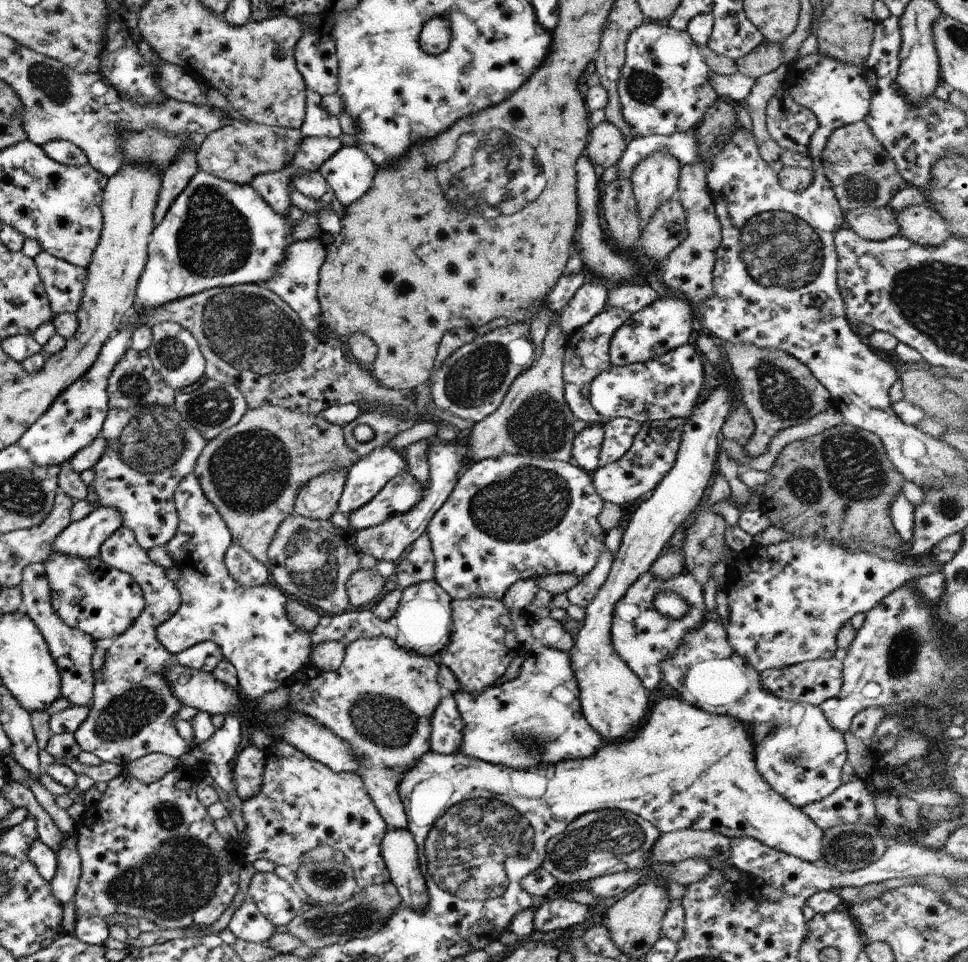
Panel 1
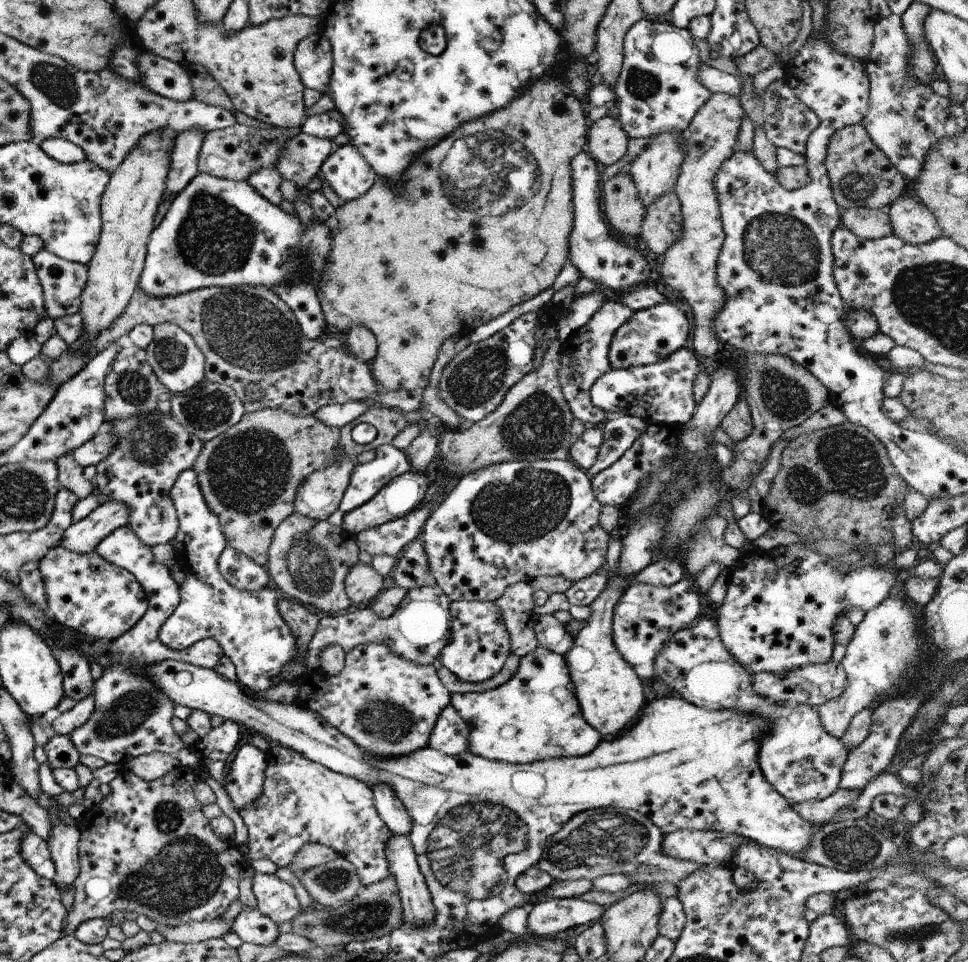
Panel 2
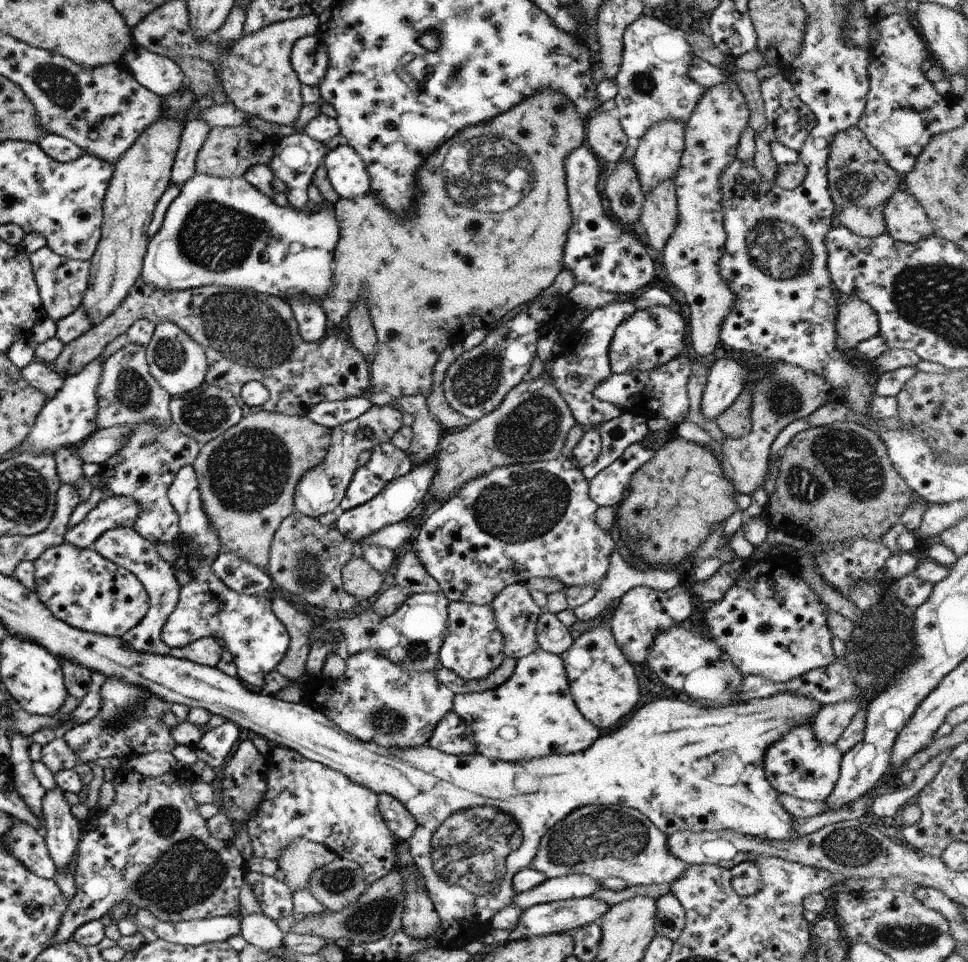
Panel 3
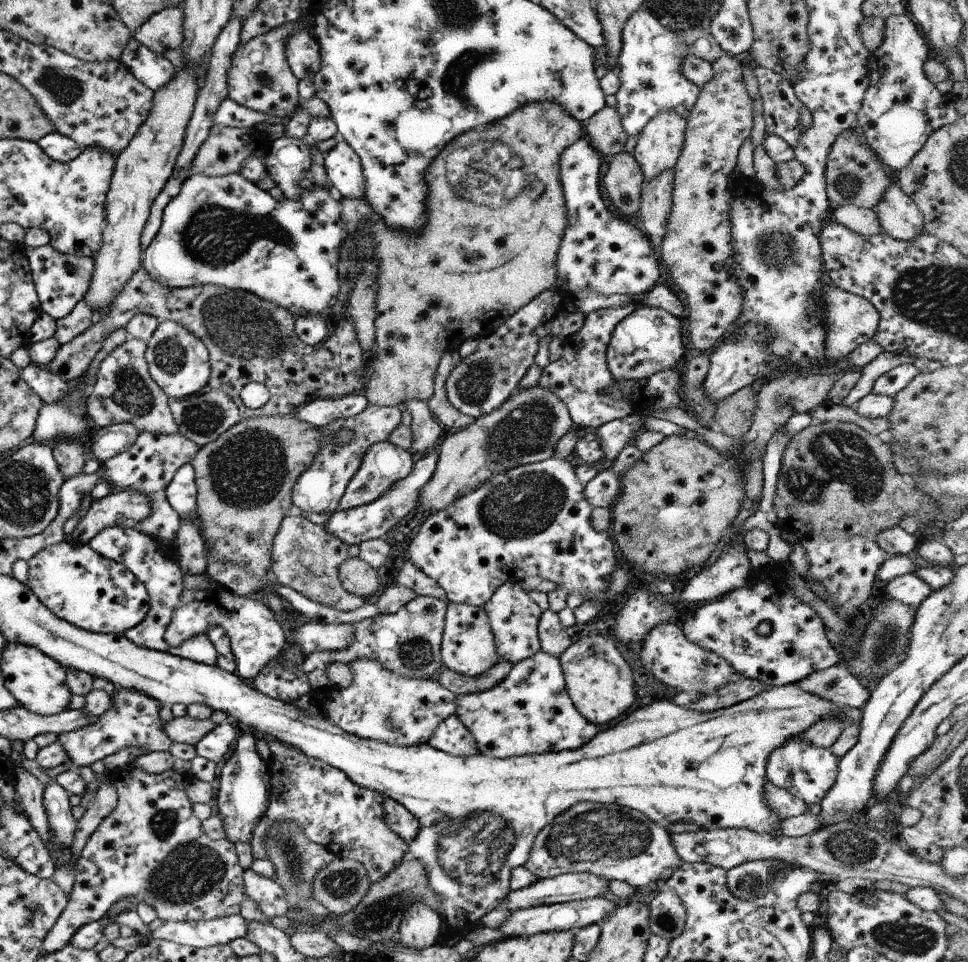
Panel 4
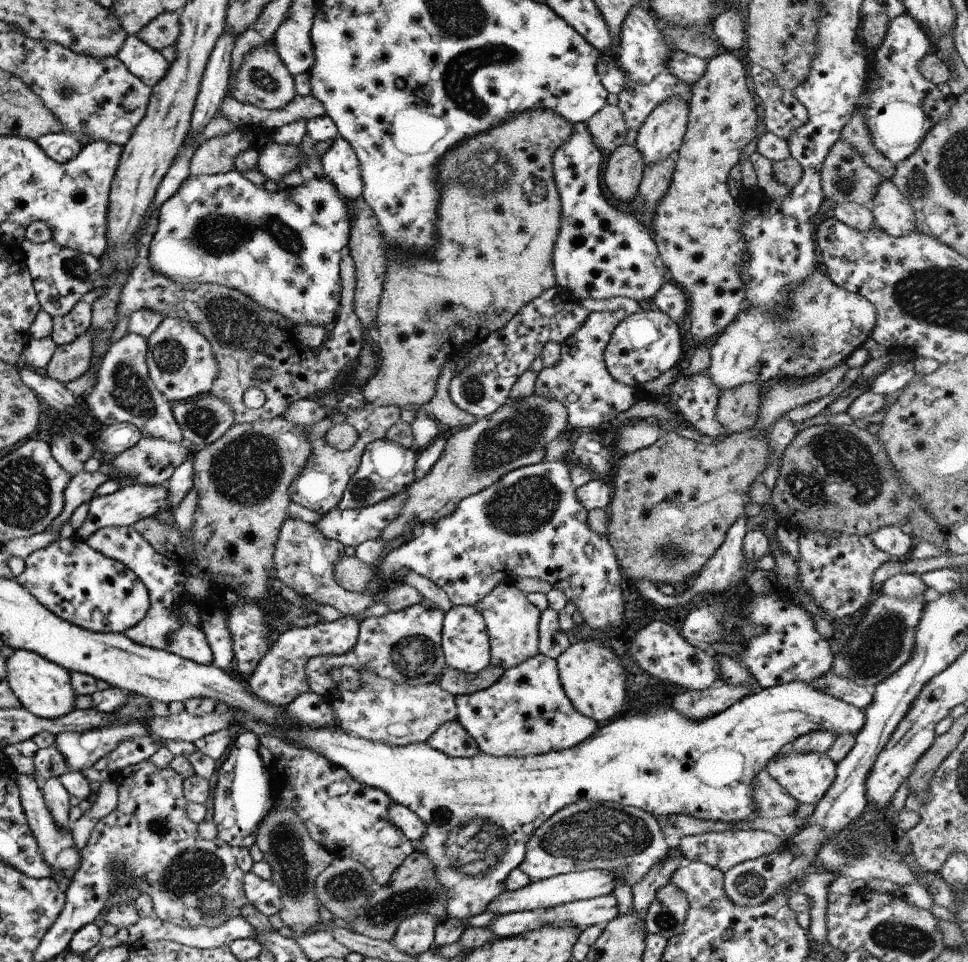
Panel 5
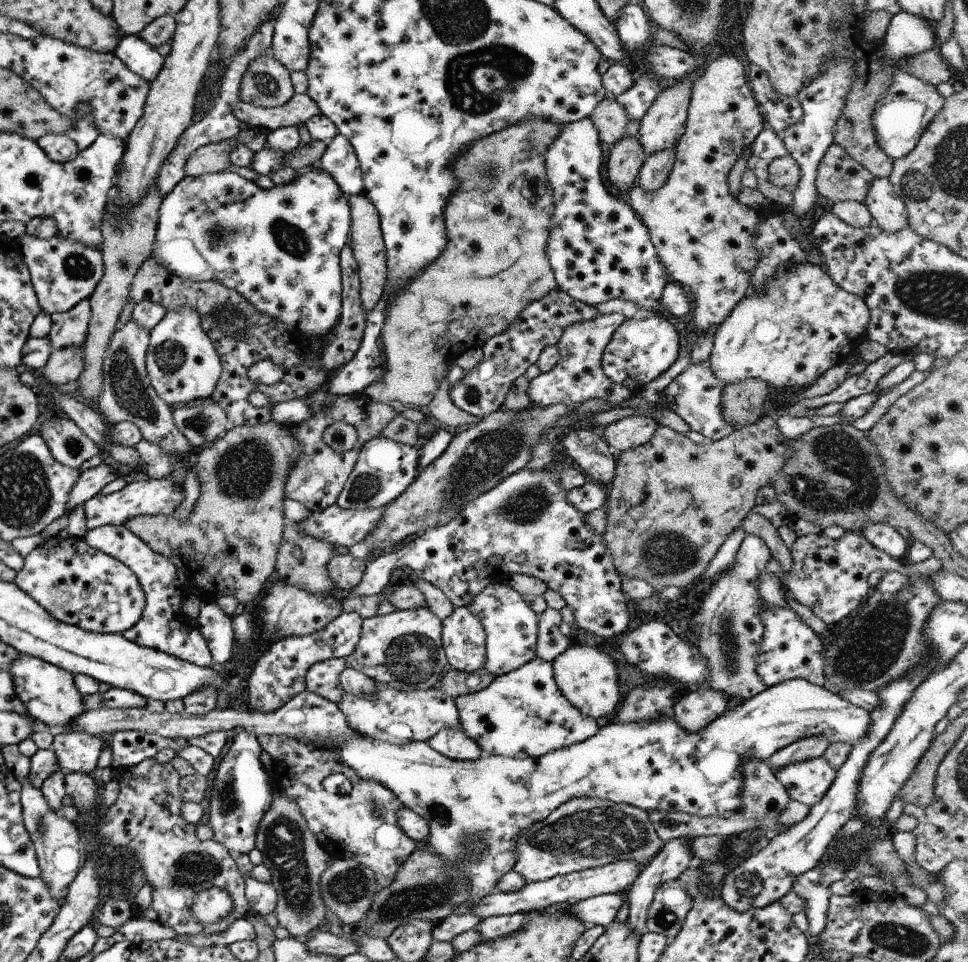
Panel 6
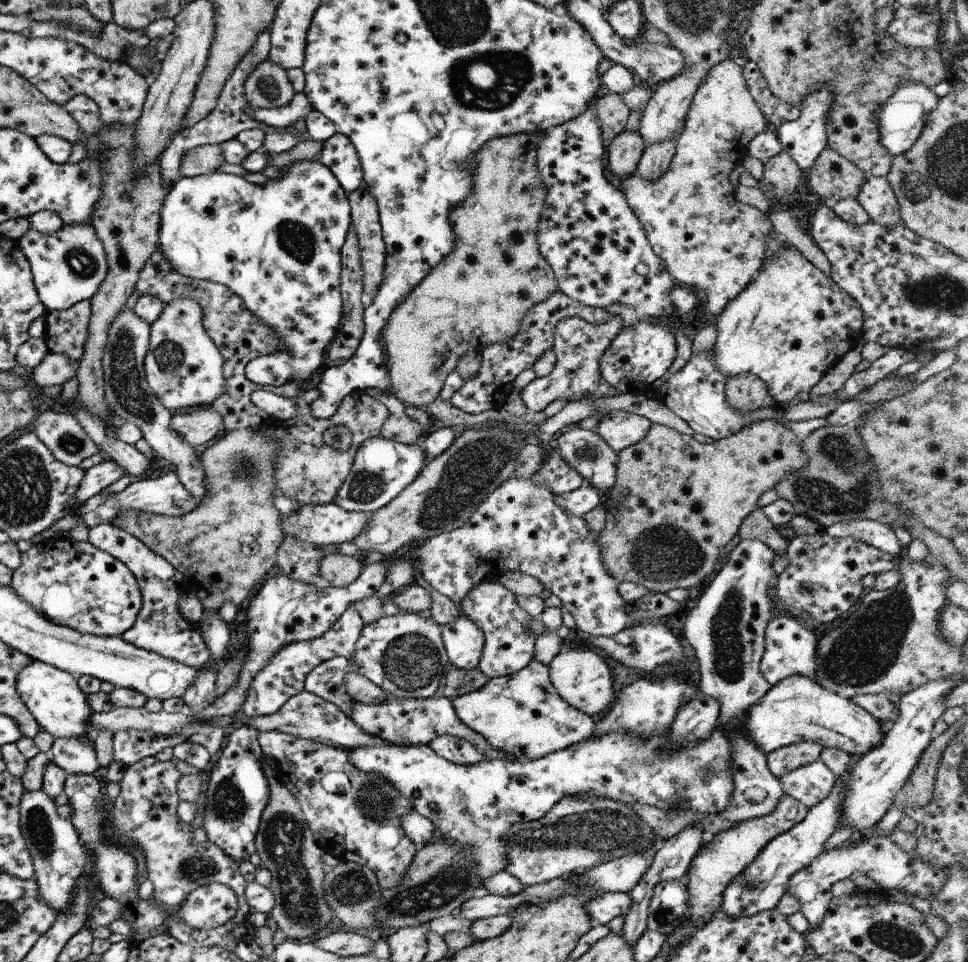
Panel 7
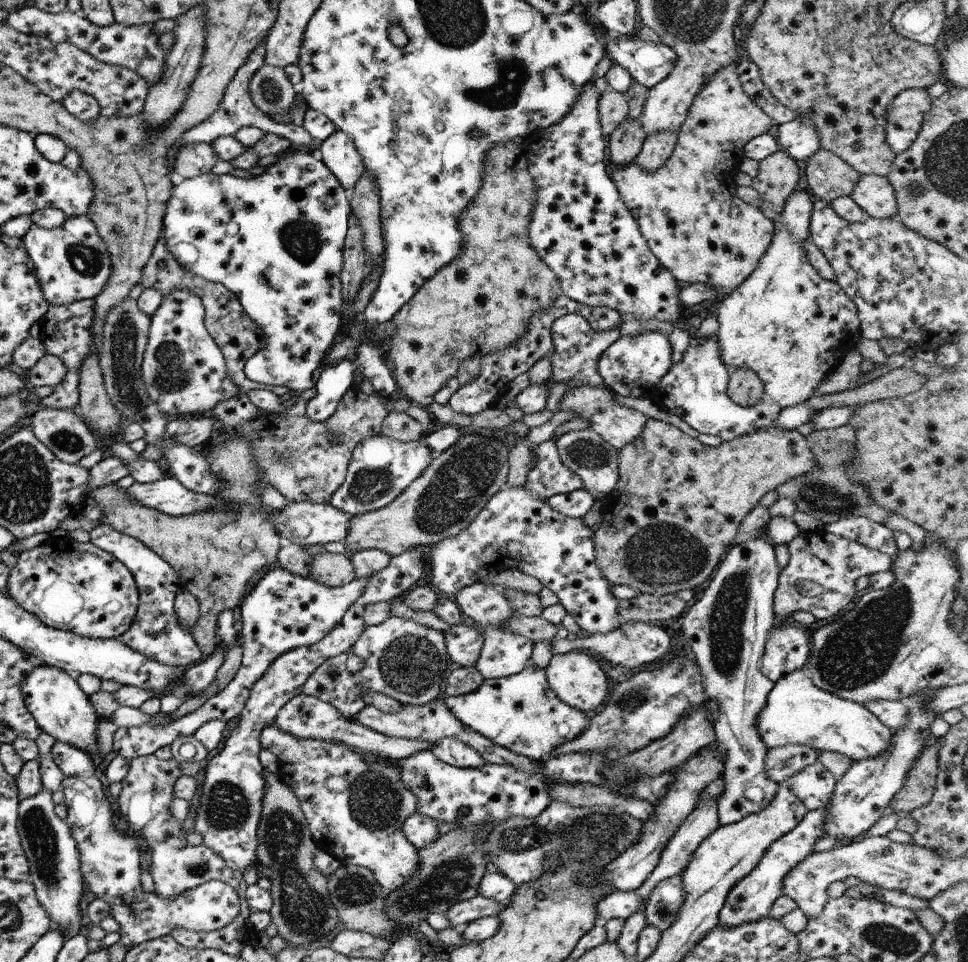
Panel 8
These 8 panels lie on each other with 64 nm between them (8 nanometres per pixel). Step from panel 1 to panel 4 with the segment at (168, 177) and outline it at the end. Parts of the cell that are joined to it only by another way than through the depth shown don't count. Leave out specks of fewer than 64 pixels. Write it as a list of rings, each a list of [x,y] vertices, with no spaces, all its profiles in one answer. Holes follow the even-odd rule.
[[[230,17],[230,20],[226,23],[226,26],[222,29],[222,32],[217,36],[216,42],[213,44],[211,54],[207,58],[208,70],[205,73],[204,86],[199,87],[195,107],[185,130],[183,145],[180,154],[177,156],[174,170],[176,172],[184,171],[190,176],[191,164],[195,154],[206,138],[208,138],[211,128],[215,125],[215,112],[220,103],[228,97],[228,70],[231,69],[234,53],[241,44],[240,33],[242,25],[243,22],[240,19]]]

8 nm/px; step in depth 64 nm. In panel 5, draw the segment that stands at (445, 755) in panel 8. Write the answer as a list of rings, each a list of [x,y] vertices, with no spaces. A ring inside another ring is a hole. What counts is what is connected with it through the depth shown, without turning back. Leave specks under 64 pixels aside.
[[[456,721],[440,725],[440,728],[427,740],[436,750],[451,757],[473,757],[481,752],[476,741]]]

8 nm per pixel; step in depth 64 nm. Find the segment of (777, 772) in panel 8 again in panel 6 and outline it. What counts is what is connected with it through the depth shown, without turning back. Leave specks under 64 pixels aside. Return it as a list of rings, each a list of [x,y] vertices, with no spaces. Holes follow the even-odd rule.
[[[824,737],[803,738],[777,750],[767,762],[773,772],[779,771],[792,763],[822,757],[829,744],[829,740]]]

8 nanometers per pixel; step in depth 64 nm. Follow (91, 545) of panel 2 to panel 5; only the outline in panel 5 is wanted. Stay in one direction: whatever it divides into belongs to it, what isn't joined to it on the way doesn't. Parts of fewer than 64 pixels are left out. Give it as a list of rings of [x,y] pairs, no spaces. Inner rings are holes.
[[[132,482],[112,494],[94,495],[89,500],[89,510],[84,524],[74,534],[86,541],[93,532],[102,527],[130,527],[137,520],[154,517],[160,511],[170,510],[172,510],[172,506],[167,484],[145,485]]]

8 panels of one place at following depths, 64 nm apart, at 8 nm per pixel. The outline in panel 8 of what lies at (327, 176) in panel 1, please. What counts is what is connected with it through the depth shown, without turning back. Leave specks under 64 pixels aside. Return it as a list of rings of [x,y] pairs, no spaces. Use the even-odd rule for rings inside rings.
[[[340,129],[334,131],[320,143],[317,155],[346,191],[351,192],[365,169],[363,156],[352,137]]]

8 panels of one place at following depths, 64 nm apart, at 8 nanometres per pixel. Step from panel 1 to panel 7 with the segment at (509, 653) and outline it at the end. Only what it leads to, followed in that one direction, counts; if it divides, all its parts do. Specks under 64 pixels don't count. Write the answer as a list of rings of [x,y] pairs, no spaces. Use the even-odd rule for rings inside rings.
[[[461,612],[454,622],[441,625],[441,635],[450,666],[458,669],[478,667],[485,636],[483,630]]]

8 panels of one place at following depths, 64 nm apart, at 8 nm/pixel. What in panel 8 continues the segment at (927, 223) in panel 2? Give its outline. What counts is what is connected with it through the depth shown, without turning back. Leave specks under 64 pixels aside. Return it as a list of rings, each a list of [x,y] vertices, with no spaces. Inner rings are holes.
[[[861,175],[852,189],[851,197],[870,217],[883,219],[897,214],[895,190],[887,177]]]

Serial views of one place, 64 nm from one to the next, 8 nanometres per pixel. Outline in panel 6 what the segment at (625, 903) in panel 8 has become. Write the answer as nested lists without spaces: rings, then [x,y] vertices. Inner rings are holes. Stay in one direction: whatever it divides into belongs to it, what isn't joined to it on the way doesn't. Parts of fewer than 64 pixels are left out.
[[[606,893],[581,900],[568,908],[586,926],[602,925],[607,928],[626,902],[620,893]]]

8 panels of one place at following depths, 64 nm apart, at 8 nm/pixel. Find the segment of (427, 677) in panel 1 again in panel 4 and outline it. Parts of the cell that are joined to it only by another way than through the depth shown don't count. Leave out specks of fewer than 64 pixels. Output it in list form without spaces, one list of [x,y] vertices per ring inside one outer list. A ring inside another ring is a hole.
[[[358,659],[349,664],[353,679],[350,686],[334,685],[322,691],[310,690],[322,715],[344,732],[363,739],[374,739],[398,747],[427,743],[439,724],[456,714],[456,697],[438,680],[409,679],[386,670],[377,660]],[[390,798],[384,799],[383,807],[388,826],[407,843],[415,840],[421,831],[419,820],[407,808]]]

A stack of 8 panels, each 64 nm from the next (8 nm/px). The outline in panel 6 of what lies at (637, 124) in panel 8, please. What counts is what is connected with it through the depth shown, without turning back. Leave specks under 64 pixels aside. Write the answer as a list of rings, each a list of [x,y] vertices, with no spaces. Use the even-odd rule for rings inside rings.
[[[624,136],[616,141],[610,148],[608,156],[609,180],[621,192],[628,191],[632,185],[637,184],[637,176],[642,163],[647,159],[638,136]]]

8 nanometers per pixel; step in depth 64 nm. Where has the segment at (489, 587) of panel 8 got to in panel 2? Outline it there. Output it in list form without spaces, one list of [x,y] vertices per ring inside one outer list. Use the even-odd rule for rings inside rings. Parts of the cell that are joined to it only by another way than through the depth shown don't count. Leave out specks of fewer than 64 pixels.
[[[520,581],[507,586],[504,594],[494,602],[501,610],[503,626],[510,637],[510,650],[522,658],[539,644],[535,635],[536,619],[533,615],[535,590],[529,583]]]

